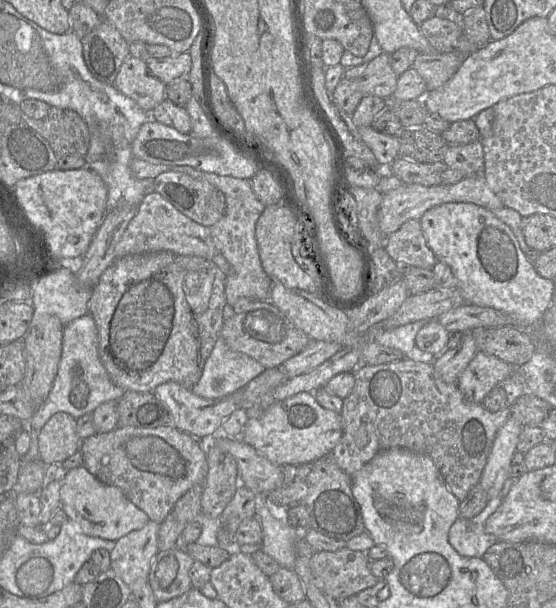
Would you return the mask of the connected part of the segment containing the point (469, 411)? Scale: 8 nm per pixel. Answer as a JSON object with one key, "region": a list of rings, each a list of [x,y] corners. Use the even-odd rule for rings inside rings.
{"region":[[[403,359],[380,365],[363,364],[354,371],[353,390],[343,400],[343,434],[332,451],[340,469],[353,476],[379,451],[405,448],[429,456],[449,490],[460,502],[464,500],[479,483],[496,433],[511,416],[511,408],[491,413],[481,404],[466,401],[456,384],[446,383],[435,375],[432,364]]]}

